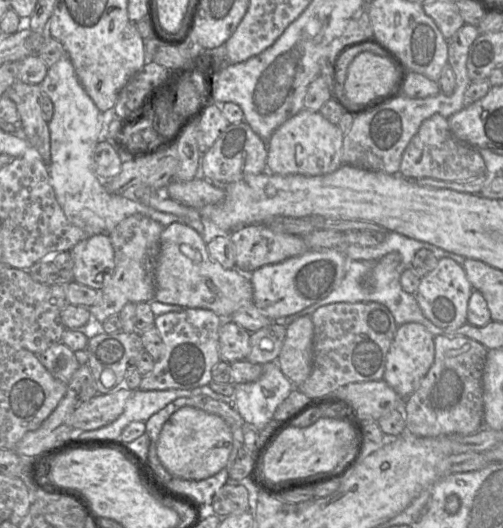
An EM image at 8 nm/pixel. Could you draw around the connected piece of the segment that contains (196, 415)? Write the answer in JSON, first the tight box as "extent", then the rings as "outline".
{"extent":[156,406,232,480],"outline":[[[184,406],[174,412],[163,425],[156,451],[161,464],[172,476],[203,480],[226,467],[232,447],[232,432],[222,417],[202,409]]]}

